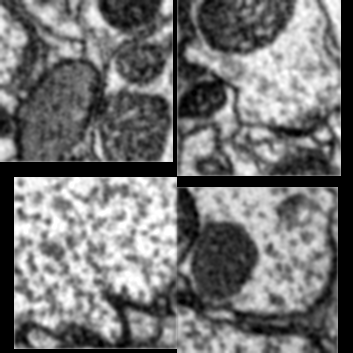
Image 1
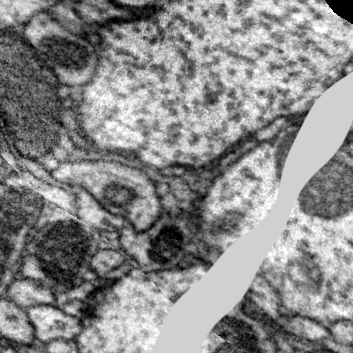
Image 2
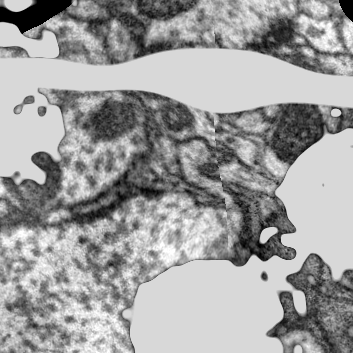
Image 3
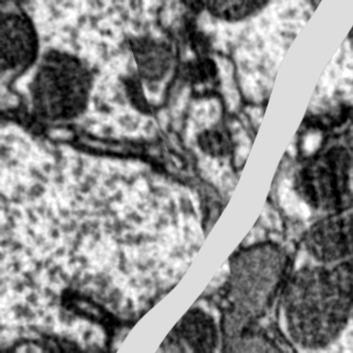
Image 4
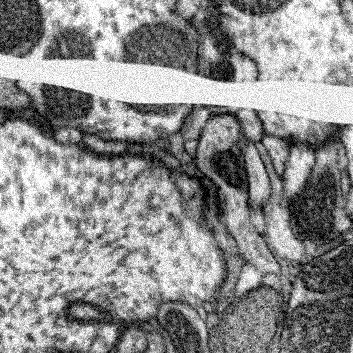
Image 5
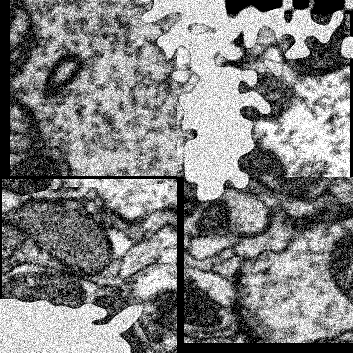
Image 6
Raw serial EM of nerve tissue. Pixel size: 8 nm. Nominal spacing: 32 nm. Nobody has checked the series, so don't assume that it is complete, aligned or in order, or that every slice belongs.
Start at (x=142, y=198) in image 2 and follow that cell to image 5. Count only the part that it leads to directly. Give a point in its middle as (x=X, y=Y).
(x=219, y=154)

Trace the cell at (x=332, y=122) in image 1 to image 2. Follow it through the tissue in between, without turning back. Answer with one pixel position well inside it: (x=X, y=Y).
(x=50, y=323)

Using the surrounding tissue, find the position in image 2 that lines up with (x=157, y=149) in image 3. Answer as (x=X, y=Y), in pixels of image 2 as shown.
(x=181, y=205)

